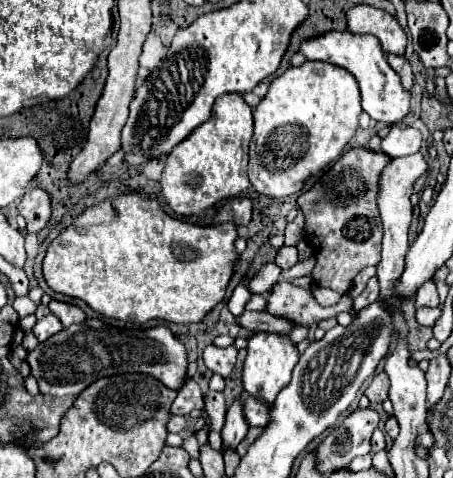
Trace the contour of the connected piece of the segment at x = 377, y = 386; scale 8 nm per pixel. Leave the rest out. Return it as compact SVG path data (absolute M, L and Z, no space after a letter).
M379 372L379 374L371 380L371 384L367 386L365 396L367 396L371 402L383 402L383 400L387 398L387 394L389 394L389 378L387 378L385 372Z

